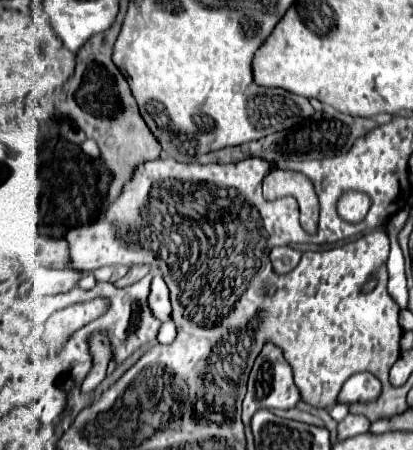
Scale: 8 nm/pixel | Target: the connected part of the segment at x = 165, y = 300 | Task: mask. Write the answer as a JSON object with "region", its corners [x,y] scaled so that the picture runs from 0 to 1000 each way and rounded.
{"region":[[[378,611],[368,620],[363,633],[363,656],[358,656],[358,682],[368,691],[373,704],[383,704],[387,713],[407,713],[416,682],[412,682],[412,660],[407,660],[407,638],[397,629],[397,620],[387,611]]]}

